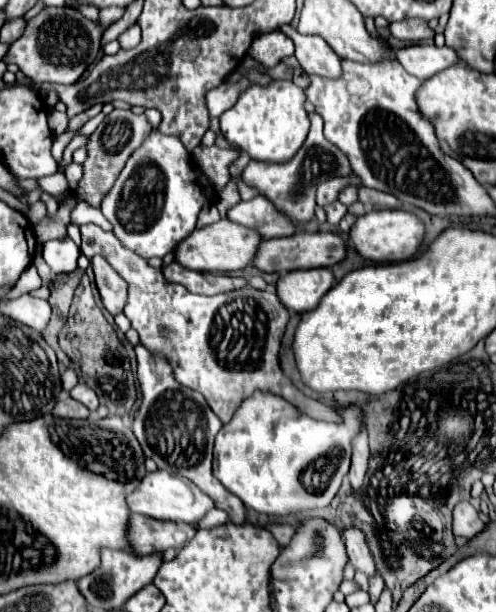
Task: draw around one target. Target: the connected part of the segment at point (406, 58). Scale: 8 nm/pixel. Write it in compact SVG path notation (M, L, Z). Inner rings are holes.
M415 44L415 46L405 46L397 50L397 58L401 66L411 74L417 76L419 80L427 80L433 74L455 66L461 62L457 52L449 46L437 48L435 44Z

